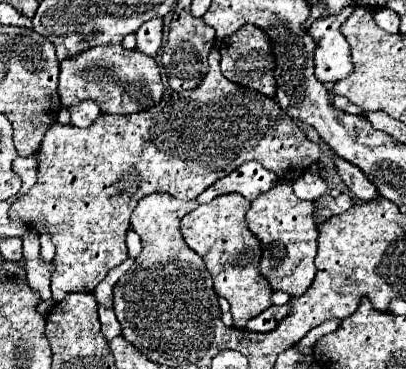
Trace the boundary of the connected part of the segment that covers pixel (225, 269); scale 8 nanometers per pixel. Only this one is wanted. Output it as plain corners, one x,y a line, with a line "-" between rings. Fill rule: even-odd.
229,193
213,199
207,205
199,205
195,211
181,219
181,235
185,243
203,257
219,297
225,297
231,305
235,327
245,327
249,319
259,315
271,305
271,287
259,273
261,245
245,223
249,201
243,195

